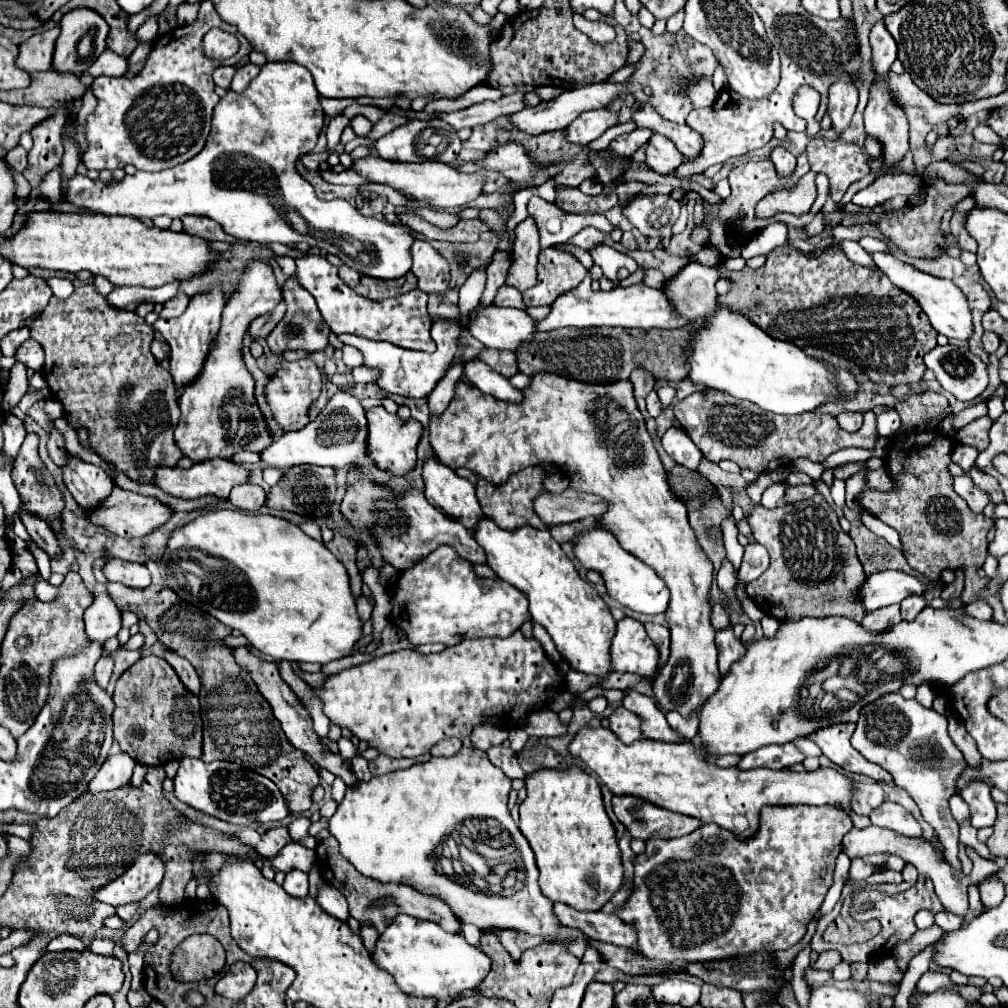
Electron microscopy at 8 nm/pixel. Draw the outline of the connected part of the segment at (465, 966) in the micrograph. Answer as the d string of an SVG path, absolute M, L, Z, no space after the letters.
M397 915L379 937L373 951L373 961L395 977L403 993L415 997L435 997L437 1001L457 997L467 989L475 989L491 969L489 957L477 947L469 945L461 933L453 935L443 931L433 921L407 915Z

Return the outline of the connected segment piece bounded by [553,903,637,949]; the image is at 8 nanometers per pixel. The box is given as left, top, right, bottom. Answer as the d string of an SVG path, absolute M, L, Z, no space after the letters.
M555 903L553 911L563 925L583 931L585 935L589 935L589 939L613 943L613 945L627 947L627 949L635 949L635 945L637 945L635 925L625 923L617 915L605 915L601 911L585 913L585 911L577 911L565 903Z

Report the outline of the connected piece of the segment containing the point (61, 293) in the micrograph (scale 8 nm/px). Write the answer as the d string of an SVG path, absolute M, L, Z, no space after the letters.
M53 277L53 279L47 279L47 283L49 283L49 287L53 289L53 295L55 295L55 297L59 297L59 299L69 297L69 295L75 291L75 287L73 287L73 283L71 283L69 279Z

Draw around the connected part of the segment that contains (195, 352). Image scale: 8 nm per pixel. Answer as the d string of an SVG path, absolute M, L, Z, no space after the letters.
M215 283L209 291L205 293L197 293L189 299L189 305L185 309L185 313L177 319L157 319L153 323L153 329L159 331L163 335L163 339L169 343L171 347L171 353L169 353L169 365L171 365L171 375L173 375L173 381L175 381L175 387L177 387L177 393L179 389L183 389L187 383L191 383L201 367L203 367L203 361L209 353L209 345L211 345L211 339L217 335L217 329L219 329L219 319L221 319L221 309L225 305L225 293L221 289L221 283Z

